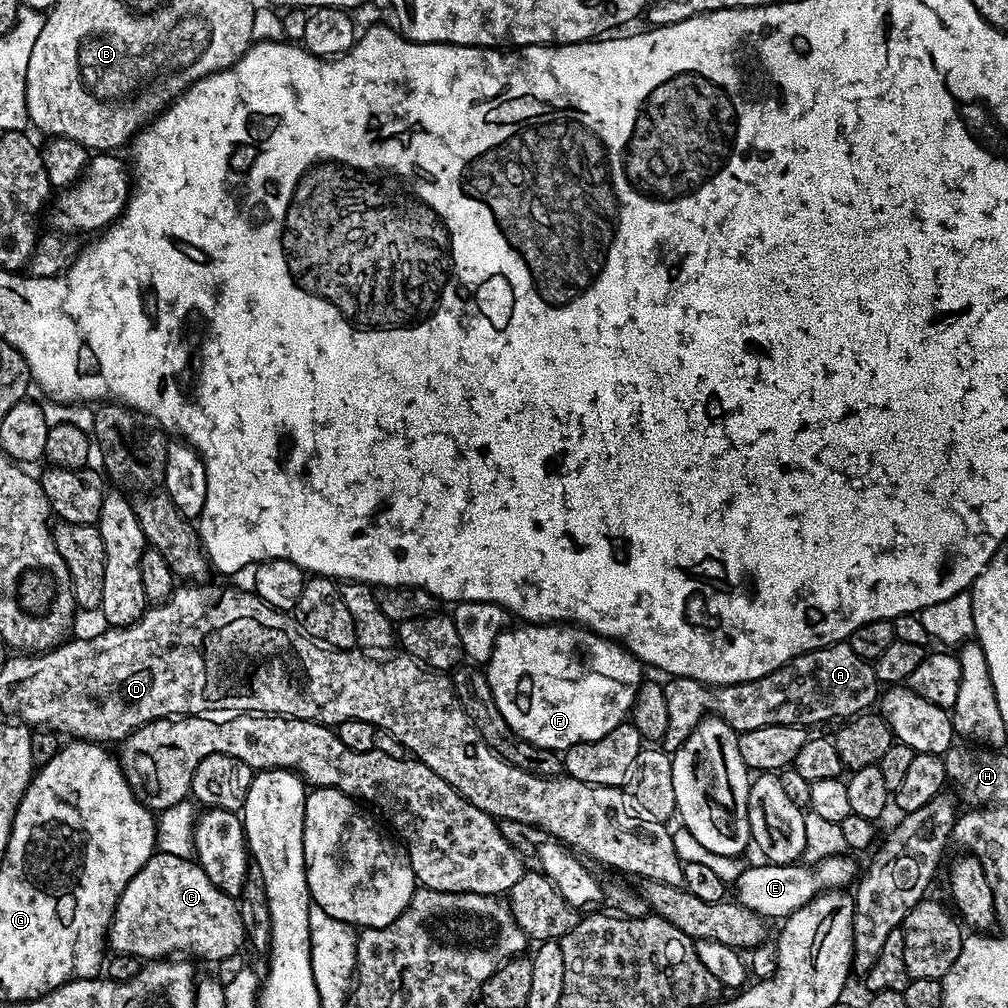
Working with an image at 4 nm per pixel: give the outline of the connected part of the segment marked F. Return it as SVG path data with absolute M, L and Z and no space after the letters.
M524 622L519 626L521 628L505 627L498 634L486 665L490 690L494 690L494 702L498 702L498 710L502 710L502 718L510 722L510 730L514 730L514 734L539 748L563 753L575 744L606 738L610 730L629 719L632 703L646 679L646 672L627 648L607 636L567 622Z

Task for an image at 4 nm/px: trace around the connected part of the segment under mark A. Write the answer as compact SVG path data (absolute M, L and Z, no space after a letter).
M846 642L831 644L825 648L810 650L806 654L795 656L790 663L784 664L778 670L750 682L709 687L694 678L673 676L665 679L663 686L666 690L669 725L666 728L666 738L662 741L662 747L669 754L678 751L686 742L686 738L694 734L696 727L709 713L722 717L738 734L750 730L762 730L762 726L794 726L795 724L813 726L812 724L824 724L827 720L839 721L841 718L859 716L877 703L882 692L882 685L876 678L873 661L858 658L858 654L854 654L854 650Z

